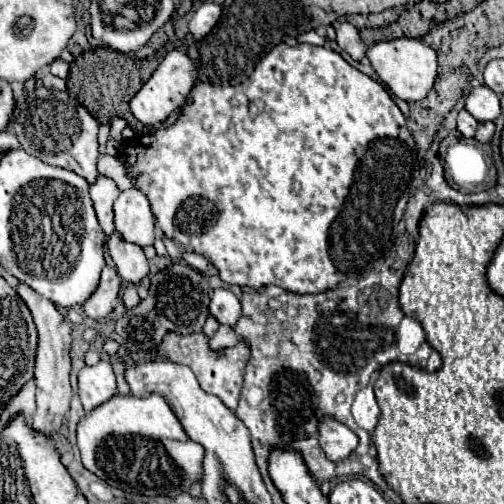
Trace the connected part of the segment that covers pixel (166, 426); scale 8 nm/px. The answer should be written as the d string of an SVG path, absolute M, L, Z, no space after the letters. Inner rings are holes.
M114 395L114 399L102 403L92 413L88 413L78 423L78 449L82 455L82 463L88 471L98 475L102 481L106 481L112 487L122 487L126 493L134 495L168 495L176 497L180 493L186 493L190 485L202 481L202 459L204 459L204 447L194 443L182 425L178 423L174 411L162 399L162 395L150 395L150 397L134 397L134 395Z

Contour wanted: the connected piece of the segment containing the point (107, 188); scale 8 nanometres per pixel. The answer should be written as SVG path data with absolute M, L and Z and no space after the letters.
M98 177L94 185L90 185L90 197L94 201L94 209L96 209L96 217L98 223L106 235L106 239L110 239L110 235L114 233L114 211L112 205L118 197L118 187L114 181L110 181L108 177Z

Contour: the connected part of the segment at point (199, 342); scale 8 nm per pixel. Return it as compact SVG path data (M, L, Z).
M204 333L198 335L166 335L166 339L162 341L160 353L164 355L164 359L186 365L194 371L200 387L206 393L212 393L216 397L222 399L222 403L230 409L238 407L238 397L240 397L240 389L242 389L242 375L244 375L244 367L246 367L246 359L248 359L248 347L244 343L238 343L232 349L226 349L226 353L222 357L218 357L214 351L208 349L208 339Z

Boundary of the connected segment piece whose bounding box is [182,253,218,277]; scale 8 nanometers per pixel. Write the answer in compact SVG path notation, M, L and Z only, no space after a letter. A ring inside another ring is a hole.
M184 253L182 259L184 259L192 269L200 271L200 273L206 275L206 277L218 275L218 269L214 267L214 263L212 263L208 257L204 257L204 255L198 255L198 253Z

